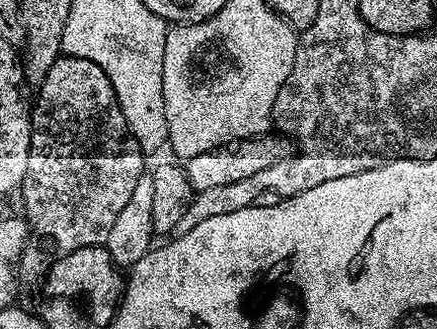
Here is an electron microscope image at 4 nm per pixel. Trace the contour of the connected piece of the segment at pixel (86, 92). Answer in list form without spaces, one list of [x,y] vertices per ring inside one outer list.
[[[59,55],[57,61],[52,65],[52,69],[48,69],[48,73],[37,91],[38,100],[33,100],[30,116],[28,169],[24,173],[24,181],[20,188],[22,207],[26,210],[24,218],[28,228],[24,253],[20,253],[20,261],[18,262],[18,281],[23,288],[37,288],[41,285],[46,280],[46,274],[50,272],[52,265],[56,265],[56,261],[68,257],[68,253],[76,253],[76,249],[84,249],[85,247],[103,246],[108,237],[108,232],[112,230],[112,224],[116,222],[116,216],[120,213],[120,209],[124,209],[124,205],[128,205],[128,200],[132,198],[132,189],[136,189],[136,181],[140,181],[140,177],[144,173],[144,167],[142,167],[143,149],[136,141],[136,137],[123,126],[122,110],[118,108],[118,99],[114,95],[112,81],[108,81],[108,73],[104,73],[104,69],[100,69],[100,65],[96,65],[96,61],[88,61],[84,57]]]

